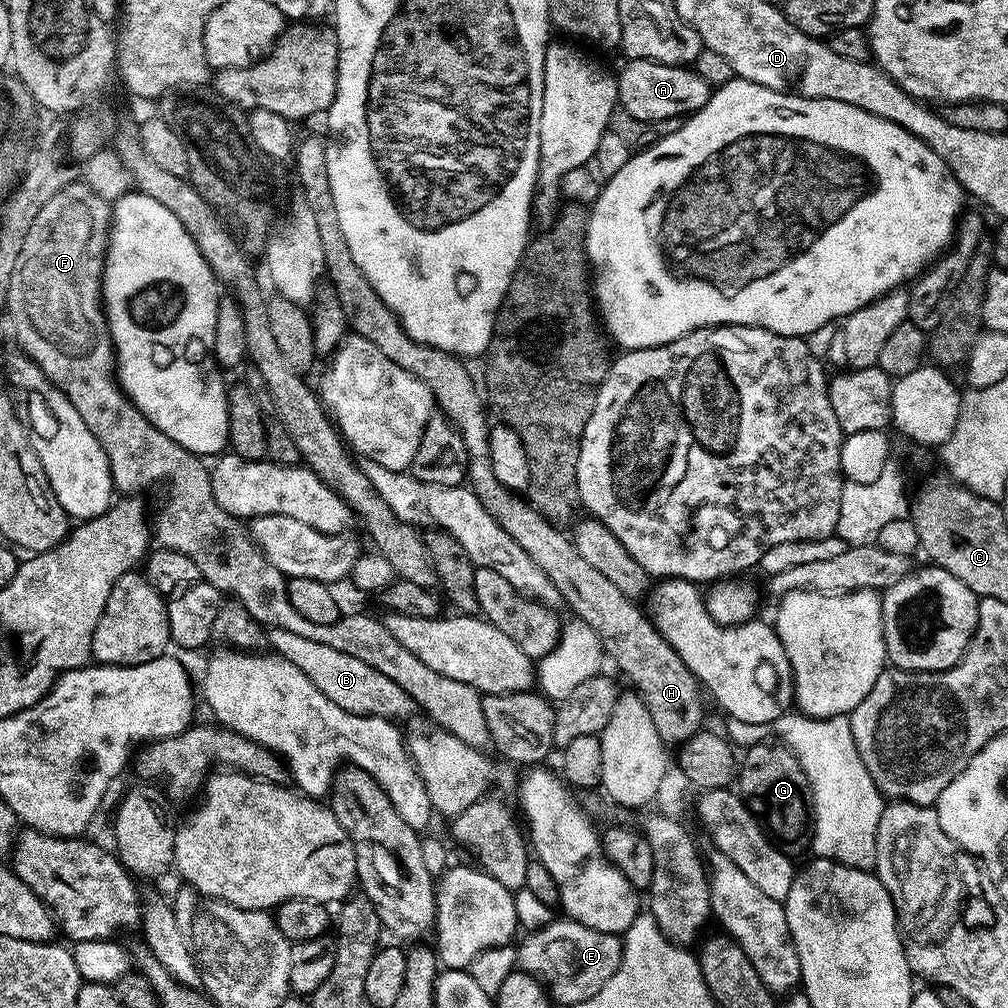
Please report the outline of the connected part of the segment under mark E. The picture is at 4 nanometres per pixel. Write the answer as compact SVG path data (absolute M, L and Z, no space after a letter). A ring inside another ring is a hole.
M552 918L541 928L529 931L516 948L516 962L519 971L528 972L543 983L555 1003L557 1000L574 1006L586 1002L586 998L594 998L594 994L610 982L610 974L614 974L622 962L624 942L615 932L594 930L571 918L563 919Z

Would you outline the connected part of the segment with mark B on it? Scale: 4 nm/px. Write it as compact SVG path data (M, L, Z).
M273 628L267 633L267 643L272 644L271 651L277 656L294 662L334 706L342 706L350 714L359 716L377 716L393 722L401 722L407 716L418 712L418 705L412 700L394 678L386 678L386 674L374 670L374 666L366 666L362 658L346 654L342 650L334 650L334 646L326 646L326 642L314 642L314 638L302 638L302 634L293 634L290 630Z

